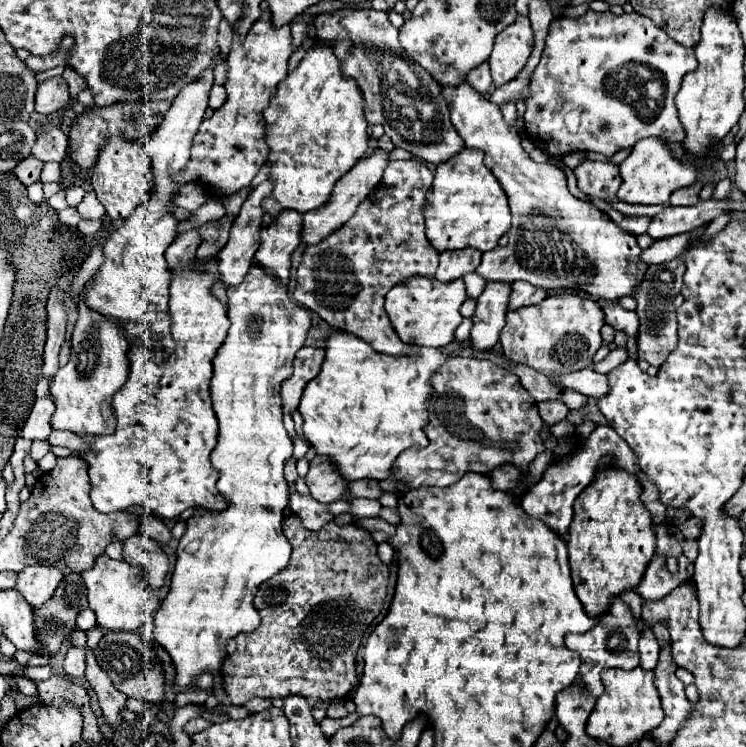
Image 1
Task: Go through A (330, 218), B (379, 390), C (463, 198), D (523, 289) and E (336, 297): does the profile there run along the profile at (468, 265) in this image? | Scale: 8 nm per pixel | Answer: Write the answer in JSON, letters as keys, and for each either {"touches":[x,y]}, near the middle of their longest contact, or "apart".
{"A":"apart","B":"apart","C":{"touches":[462,249]},"D":"apart","E":{"touches":[437,265]}}

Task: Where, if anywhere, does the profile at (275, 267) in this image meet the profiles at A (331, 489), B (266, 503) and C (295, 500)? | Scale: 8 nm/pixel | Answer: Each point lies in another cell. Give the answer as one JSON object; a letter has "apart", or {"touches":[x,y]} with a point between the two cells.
{"A":"apart","B":{"touches":[270,275]},"C":"apart"}

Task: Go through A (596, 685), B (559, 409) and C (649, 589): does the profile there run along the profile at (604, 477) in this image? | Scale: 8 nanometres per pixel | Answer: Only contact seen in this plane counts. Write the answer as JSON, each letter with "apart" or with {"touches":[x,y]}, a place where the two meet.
{"A":{"touches":[609,606]},"B":"apart","C":{"touches":[645,570]}}

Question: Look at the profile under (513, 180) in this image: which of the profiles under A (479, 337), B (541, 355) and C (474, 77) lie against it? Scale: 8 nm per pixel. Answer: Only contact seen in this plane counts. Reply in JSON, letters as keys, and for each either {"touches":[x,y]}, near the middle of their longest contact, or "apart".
{"A":{"touches":[498,281]},"B":{"touches":[577,292]},"C":{"touches":[472,88]}}

